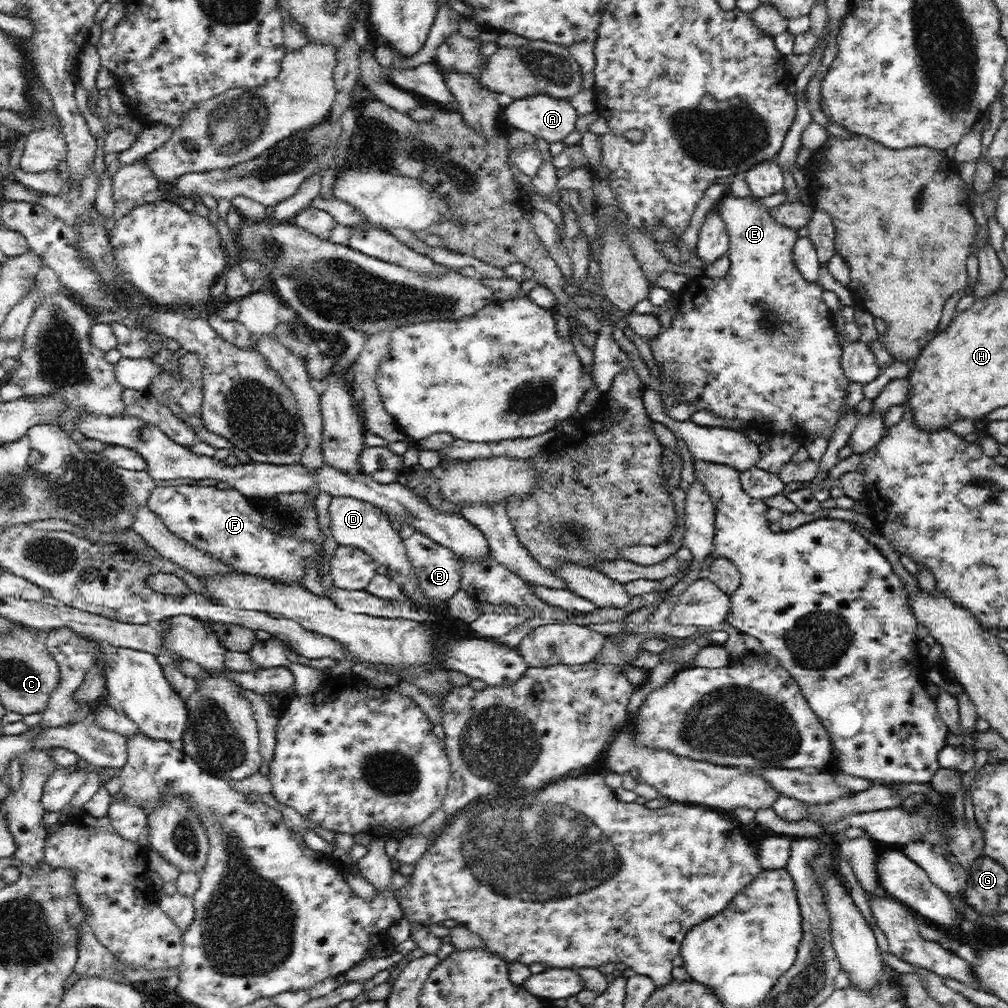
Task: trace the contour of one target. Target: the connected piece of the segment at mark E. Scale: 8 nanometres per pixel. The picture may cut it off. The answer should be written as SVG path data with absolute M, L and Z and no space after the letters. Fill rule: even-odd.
M729 190L724 195L722 200L719 200L715 205L715 210L724 222L730 237L730 250L728 252L731 260L731 267L728 275L722 281L707 280L707 286L703 290L696 293L693 303L695 305L696 314L684 312L682 320L674 320L674 326L670 330L662 332L660 336L651 344L655 364L663 368L662 375L665 381L662 380L668 387L673 389L676 394L681 394L681 400L694 400L698 405L699 410L710 410L712 413L724 417L726 419L739 418L742 421L762 421L771 422L773 427L773 434L788 431L792 434L798 434L798 430L802 428L806 434L810 432L823 431L825 434L831 434L835 423L839 420L838 408L842 406L844 400L844 392L846 386L851 382L846 379L844 371L842 370L841 358L843 355L843 346L839 340L839 332L835 326L831 311L824 300L825 290L816 281L808 281L804 279L804 275L800 273L795 261L795 246L800 240L798 228L784 225L774 217L772 210L764 205L765 200L760 200L754 197L753 194L749 196L736 196L733 191ZM670 379L677 379L680 385L673 385Z

